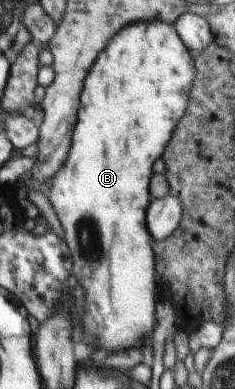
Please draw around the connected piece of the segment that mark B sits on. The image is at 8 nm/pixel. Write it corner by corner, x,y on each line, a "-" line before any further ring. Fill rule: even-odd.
152,19
152,22
144,22
138,21
136,24
132,23
132,26
123,26
124,30
120,30
120,34
116,34
116,38
112,38
112,42
108,41
108,46
106,46
106,50
102,50
100,54
96,57
95,63
91,66
91,69
88,71
88,78
86,78
86,82
84,82
84,90
82,90
82,94
80,95
80,112
78,112
78,124
76,124
76,130
74,130
74,140
72,140
72,148
70,148
70,156
68,156
68,162
64,164
64,168
57,171
57,173
49,180
46,188
48,188
48,192
46,192
46,196
48,196
48,200
52,202
52,206
54,206
54,210
56,210
56,214
58,214
58,218
60,218
60,222
62,222
62,226
64,226
64,232
66,232
66,242
68,242
68,248
70,248
70,252
72,252
72,258
74,258
74,274
76,274
76,278
78,278
78,282
84,286
84,290
86,290
86,314
84,314
84,328
86,328
86,332
98,342
98,346
100,348
106,348
108,352
116,352
116,350
122,350
124,346
126,346
126,342
132,342
132,340
140,340
140,342
144,342
146,338
148,338
148,344
150,344
150,338
152,338
152,332
157,326
156,321
156,310
155,310
155,281
154,274
155,271
155,256
154,251
152,250
153,238
151,237
150,232
148,232
148,228
146,228
146,209
148,205
151,203
152,198
150,194
149,184
151,181
151,176
153,175
153,166
156,160
162,158
165,148
167,144
170,142
171,138
174,136
176,125
180,122
180,119
184,116
188,106
189,100
191,98
191,90
193,88
193,83
196,78
196,67
195,67
195,55
190,52
189,48
183,44
182,39
179,37
178,31
175,29
174,25
163,23
158,19

